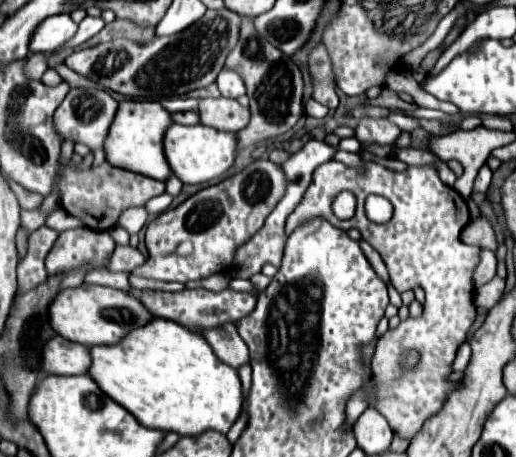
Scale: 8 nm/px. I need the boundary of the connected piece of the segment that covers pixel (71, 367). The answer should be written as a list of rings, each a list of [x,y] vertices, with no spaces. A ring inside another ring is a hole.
[[[60,335],[44,345],[42,369],[54,375],[86,375],[90,371],[90,349],[80,343],[70,343]]]

